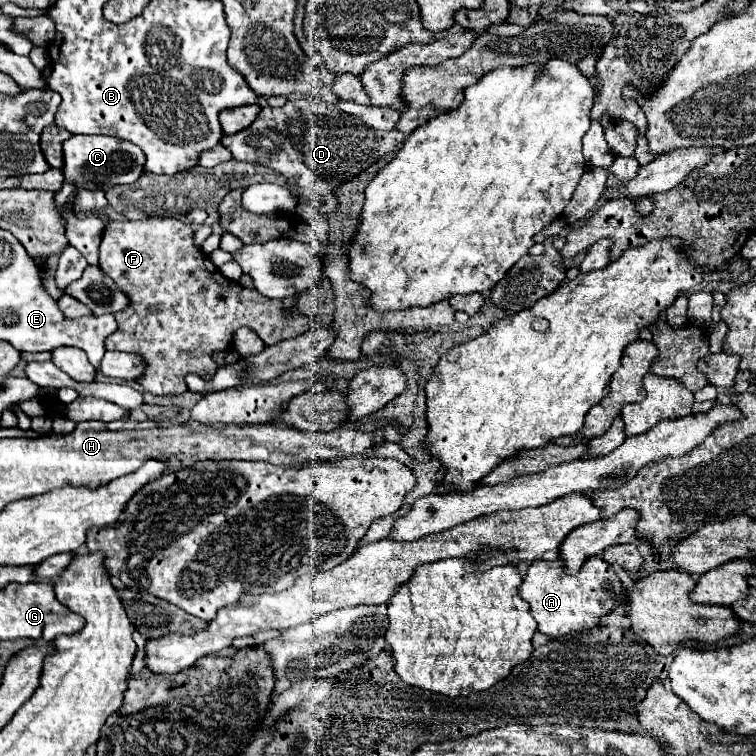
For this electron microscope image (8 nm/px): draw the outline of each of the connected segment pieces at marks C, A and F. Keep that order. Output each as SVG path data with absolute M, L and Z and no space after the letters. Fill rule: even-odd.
M74 134L64 142L64 166L62 174L66 182L72 182L76 188L84 184L100 184L106 188L118 184L130 184L142 174L144 156L142 150L126 140L112 138L112 136L88 136L88 134Z
M600 556L586 558L586 562L582 564L582 568L576 574L566 572L566 564L562 558L558 558L554 562L532 562L528 566L528 572L520 586L520 596L530 604L530 614L538 622L538 630L550 638L562 638L564 634L570 634L570 632L592 630L598 624L600 616L610 614L624 604L626 596L622 596L622 594L624 594L624 588L620 584L620 580L616 578L612 566L608 562L604 562Z
M146 218L134 222L122 220L106 224L100 244L100 268L130 298L128 306L122 312L114 314L118 330L106 338L106 350L136 352L144 356L148 368L138 384L142 384L142 388L150 390L152 394L168 396L188 392L184 380L188 374L214 376L220 366L214 362L212 354L232 350L232 334L242 326L258 328L264 344L276 344L288 338L296 338L310 330L308 320L294 310L298 296L270 300L256 290L242 288L238 282L224 278L222 272L210 262L210 258L204 252L198 252L192 226L176 218ZM286 308L292 312L292 318L284 318Z

